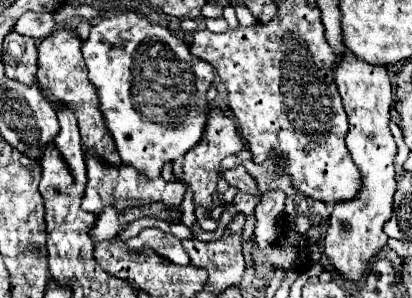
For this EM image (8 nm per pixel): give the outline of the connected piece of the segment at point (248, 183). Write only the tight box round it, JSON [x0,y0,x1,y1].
[224,166,260,194]

